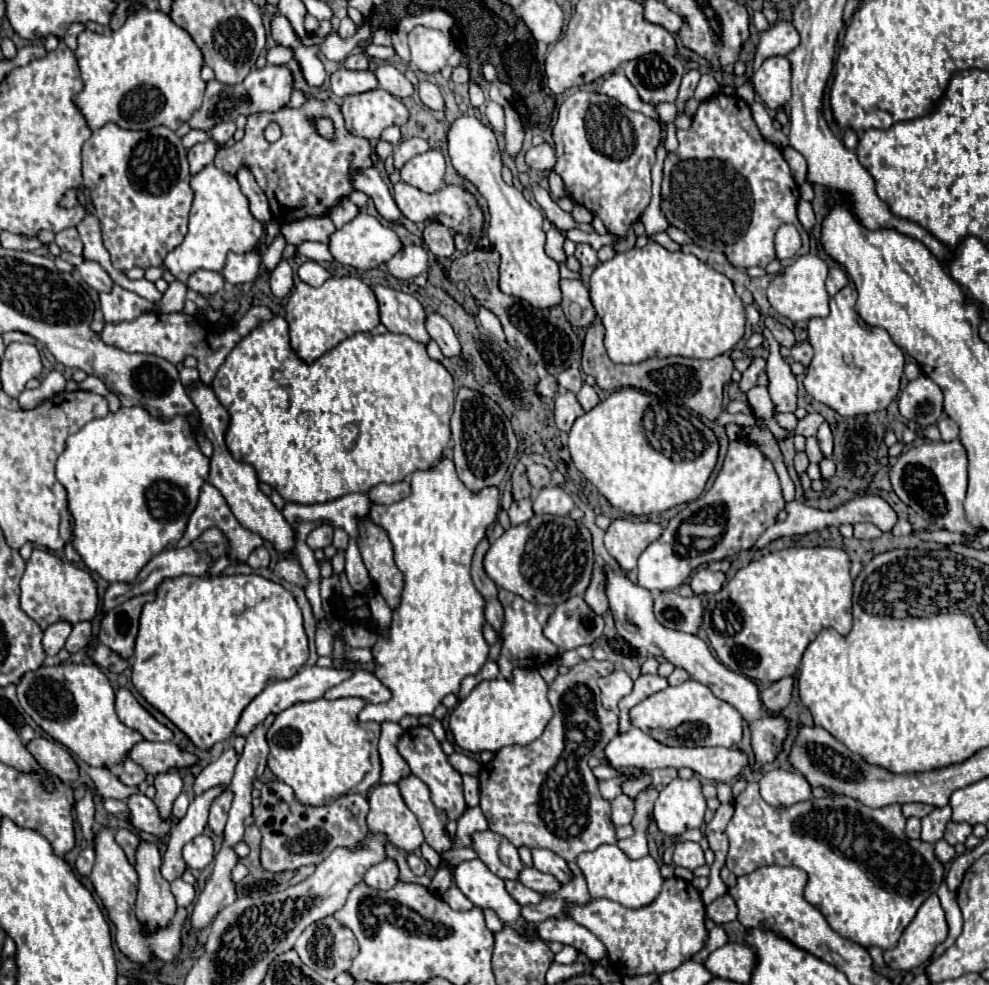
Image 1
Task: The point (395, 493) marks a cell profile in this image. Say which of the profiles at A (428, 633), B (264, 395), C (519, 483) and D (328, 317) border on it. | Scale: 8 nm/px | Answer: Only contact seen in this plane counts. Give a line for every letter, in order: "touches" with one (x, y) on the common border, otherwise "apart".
A: touches (397, 501)
B: touches (388, 483)
C: apart
D: apart

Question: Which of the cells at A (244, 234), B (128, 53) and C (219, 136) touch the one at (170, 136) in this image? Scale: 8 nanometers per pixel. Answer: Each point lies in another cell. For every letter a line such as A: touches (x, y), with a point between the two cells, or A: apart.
A: touches (188, 220)
B: touches (133, 129)
C: apart

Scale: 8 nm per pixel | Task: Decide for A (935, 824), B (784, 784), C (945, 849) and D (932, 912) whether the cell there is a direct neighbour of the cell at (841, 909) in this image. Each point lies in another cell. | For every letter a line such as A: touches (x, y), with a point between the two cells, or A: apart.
A: touches (926, 841)
B: touches (778, 806)
C: touches (937, 857)
D: touches (910, 921)

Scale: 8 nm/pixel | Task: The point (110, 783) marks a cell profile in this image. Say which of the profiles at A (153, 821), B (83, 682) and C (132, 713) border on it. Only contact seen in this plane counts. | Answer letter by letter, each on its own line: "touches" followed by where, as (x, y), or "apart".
A: touches (133, 793)
B: touches (91, 765)
C: apart

